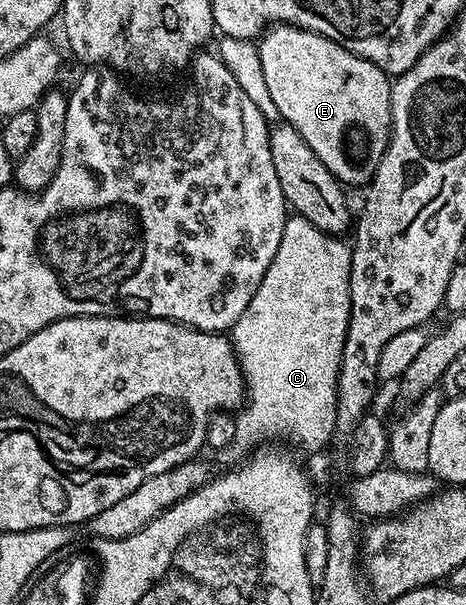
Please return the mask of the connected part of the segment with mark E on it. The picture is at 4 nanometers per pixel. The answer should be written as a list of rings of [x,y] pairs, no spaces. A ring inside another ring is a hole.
[[[274,24],[260,38],[259,48],[263,75],[267,78],[267,87],[275,102],[278,118],[299,131],[307,147],[319,155],[327,171],[331,171],[331,175],[335,175],[342,186],[368,186],[387,151],[393,130],[390,74],[323,34],[297,29],[293,25]]]

